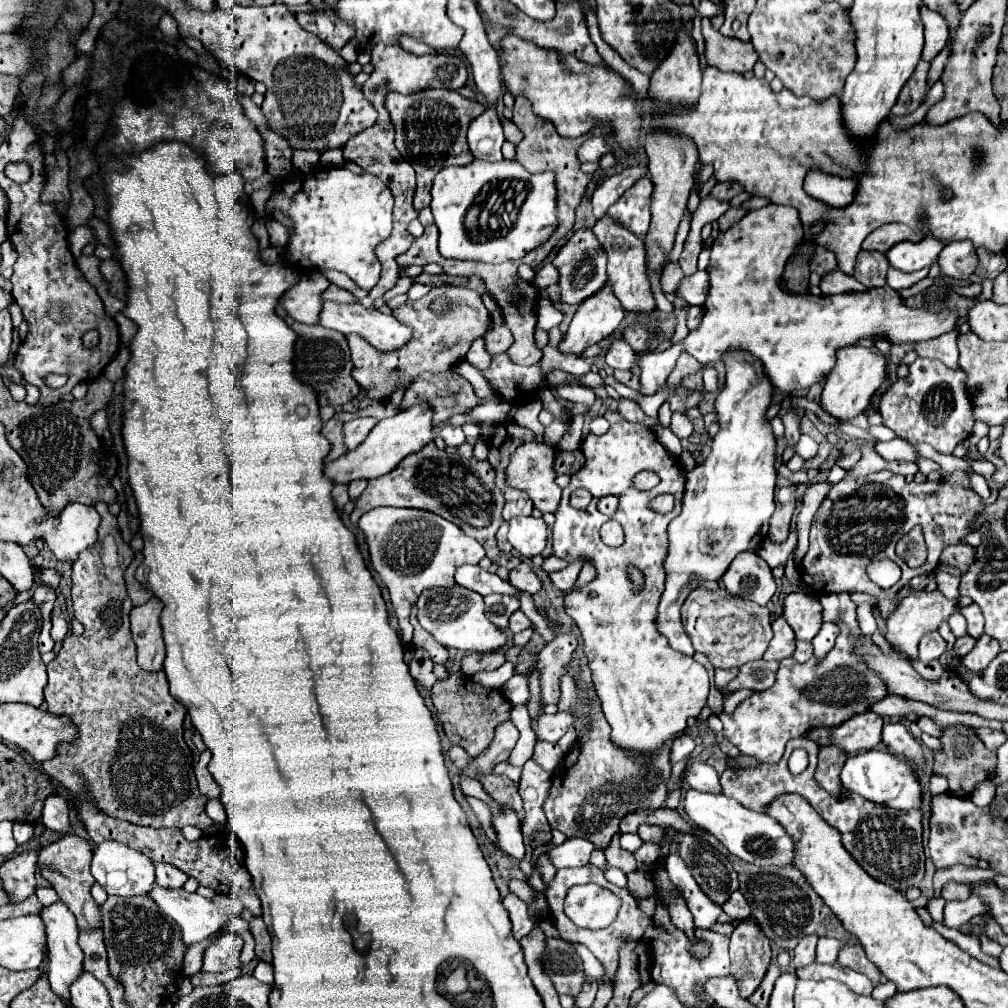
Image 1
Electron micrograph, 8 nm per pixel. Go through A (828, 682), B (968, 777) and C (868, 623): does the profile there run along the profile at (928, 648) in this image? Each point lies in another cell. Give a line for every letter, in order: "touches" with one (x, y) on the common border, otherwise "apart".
A: apart
B: apart
C: apart

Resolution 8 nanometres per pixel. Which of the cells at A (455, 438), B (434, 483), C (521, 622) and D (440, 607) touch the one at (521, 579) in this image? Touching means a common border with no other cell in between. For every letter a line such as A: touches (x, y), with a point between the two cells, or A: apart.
A: apart
B: touches (516, 566)
C: apart
D: apart

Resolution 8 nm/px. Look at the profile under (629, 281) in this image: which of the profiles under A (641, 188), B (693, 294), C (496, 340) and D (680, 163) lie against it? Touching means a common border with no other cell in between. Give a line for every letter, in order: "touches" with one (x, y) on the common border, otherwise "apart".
A: touches (624, 226)
B: apart
C: apart
D: touches (645, 259)

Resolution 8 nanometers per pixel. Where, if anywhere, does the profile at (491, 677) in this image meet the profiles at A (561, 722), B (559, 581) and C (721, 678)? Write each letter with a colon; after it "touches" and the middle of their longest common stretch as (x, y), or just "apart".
A: apart
B: apart
C: apart

